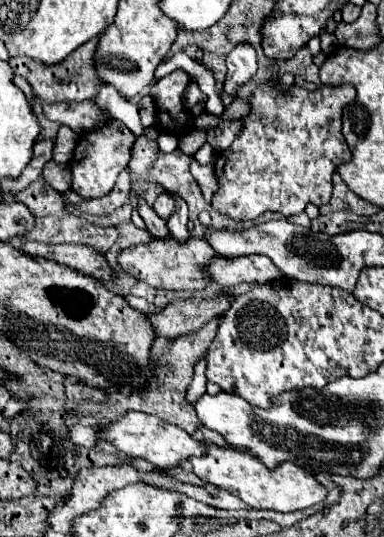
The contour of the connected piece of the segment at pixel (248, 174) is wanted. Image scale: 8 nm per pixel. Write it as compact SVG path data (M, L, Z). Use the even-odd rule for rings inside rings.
M278 81L258 85L248 97L250 113L242 117L244 127L238 133L238 139L234 139L234 143L226 151L216 153L214 173L218 179L218 189L212 197L212 207L234 221L252 221L266 211L276 211L284 217L292 217L302 213L308 203L314 203L316 207L328 203L336 167L350 161L352 157L340 129L342 109L354 97L356 89L352 85L320 85L316 91L306 91L298 85L290 85L286 87L286 93L280 89Z

